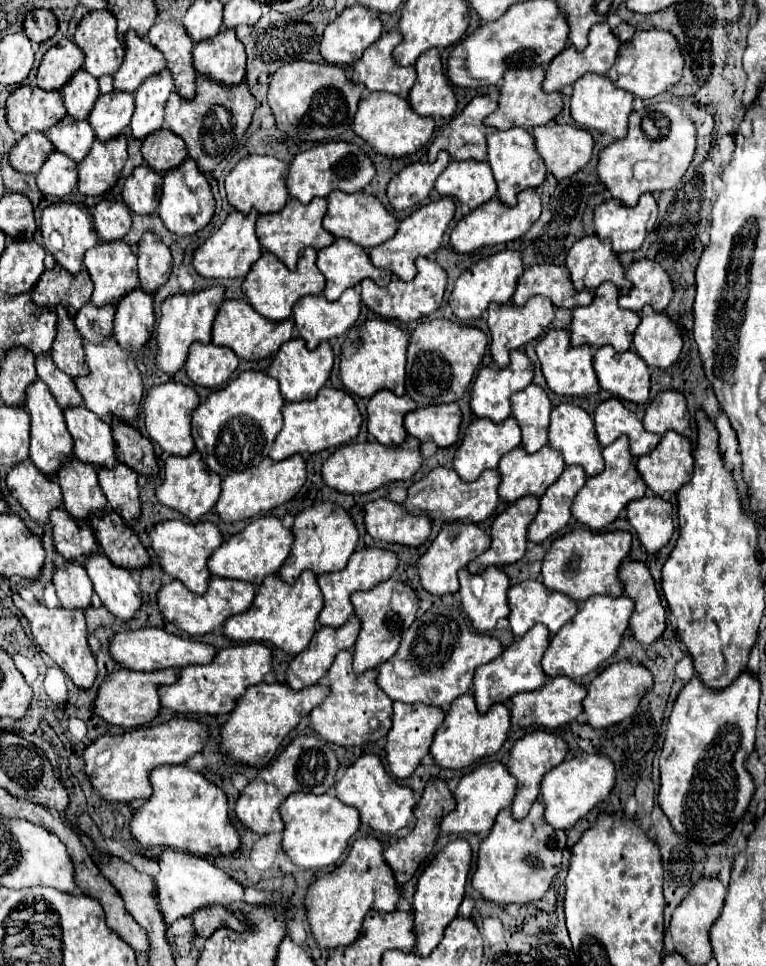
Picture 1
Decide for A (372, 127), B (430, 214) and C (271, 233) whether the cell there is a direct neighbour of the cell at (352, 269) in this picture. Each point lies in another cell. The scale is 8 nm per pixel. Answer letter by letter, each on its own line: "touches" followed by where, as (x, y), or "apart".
A: apart
B: touches (378, 266)
C: touches (327, 246)

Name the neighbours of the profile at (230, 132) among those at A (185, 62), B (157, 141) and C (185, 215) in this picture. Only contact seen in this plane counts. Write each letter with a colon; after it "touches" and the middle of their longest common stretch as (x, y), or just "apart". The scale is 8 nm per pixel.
A: touches (195, 92)
B: touches (178, 136)
C: touches (197, 166)

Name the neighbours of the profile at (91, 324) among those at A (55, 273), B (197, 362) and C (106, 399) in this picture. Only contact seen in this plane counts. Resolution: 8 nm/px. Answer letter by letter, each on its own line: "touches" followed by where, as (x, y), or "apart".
A: touches (81, 308)
B: apart
C: touches (97, 343)

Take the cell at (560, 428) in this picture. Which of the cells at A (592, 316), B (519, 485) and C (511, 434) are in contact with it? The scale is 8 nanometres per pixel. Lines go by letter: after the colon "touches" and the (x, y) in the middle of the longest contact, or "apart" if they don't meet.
A: apart
B: touches (559, 452)
C: apart

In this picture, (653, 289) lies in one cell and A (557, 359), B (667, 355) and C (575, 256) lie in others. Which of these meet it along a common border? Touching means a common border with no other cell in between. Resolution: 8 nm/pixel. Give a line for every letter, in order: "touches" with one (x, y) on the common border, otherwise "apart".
A: apart
B: touches (653, 308)
C: touches (627, 280)

